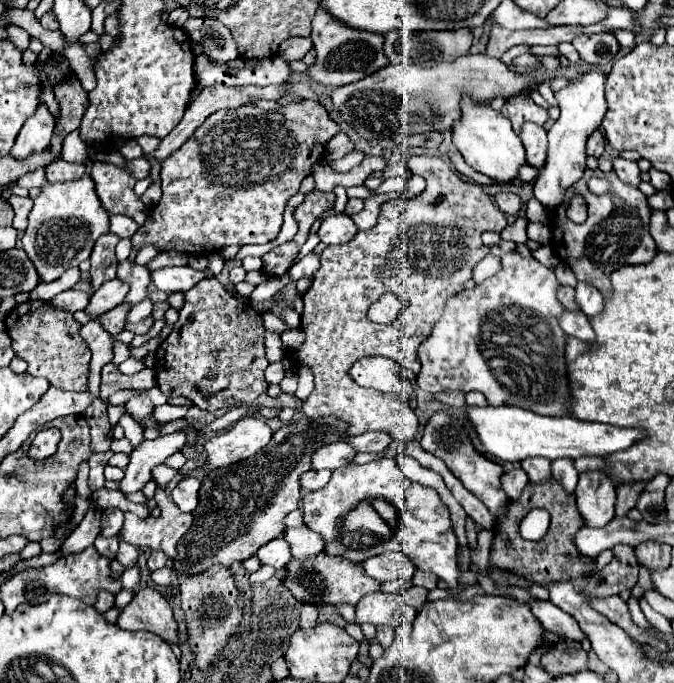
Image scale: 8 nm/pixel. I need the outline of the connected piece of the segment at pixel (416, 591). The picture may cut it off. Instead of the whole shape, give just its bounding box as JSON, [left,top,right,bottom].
[401,586,427,608]

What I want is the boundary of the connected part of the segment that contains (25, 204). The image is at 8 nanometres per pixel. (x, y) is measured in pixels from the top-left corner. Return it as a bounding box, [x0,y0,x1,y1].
[9,196,33,232]

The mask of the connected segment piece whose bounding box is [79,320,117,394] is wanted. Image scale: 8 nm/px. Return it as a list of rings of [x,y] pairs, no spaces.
[[[89,320],[87,324],[81,326],[79,336],[85,340],[85,344],[91,348],[93,358],[91,358],[91,384],[89,384],[89,392],[91,394],[99,394],[99,384],[101,384],[101,368],[109,362],[113,362],[113,344],[117,342],[117,338],[113,338],[111,334],[105,334],[105,328],[95,322]]]

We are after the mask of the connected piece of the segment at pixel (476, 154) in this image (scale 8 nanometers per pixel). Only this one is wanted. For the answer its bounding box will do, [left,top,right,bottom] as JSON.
[453,96,527,184]

